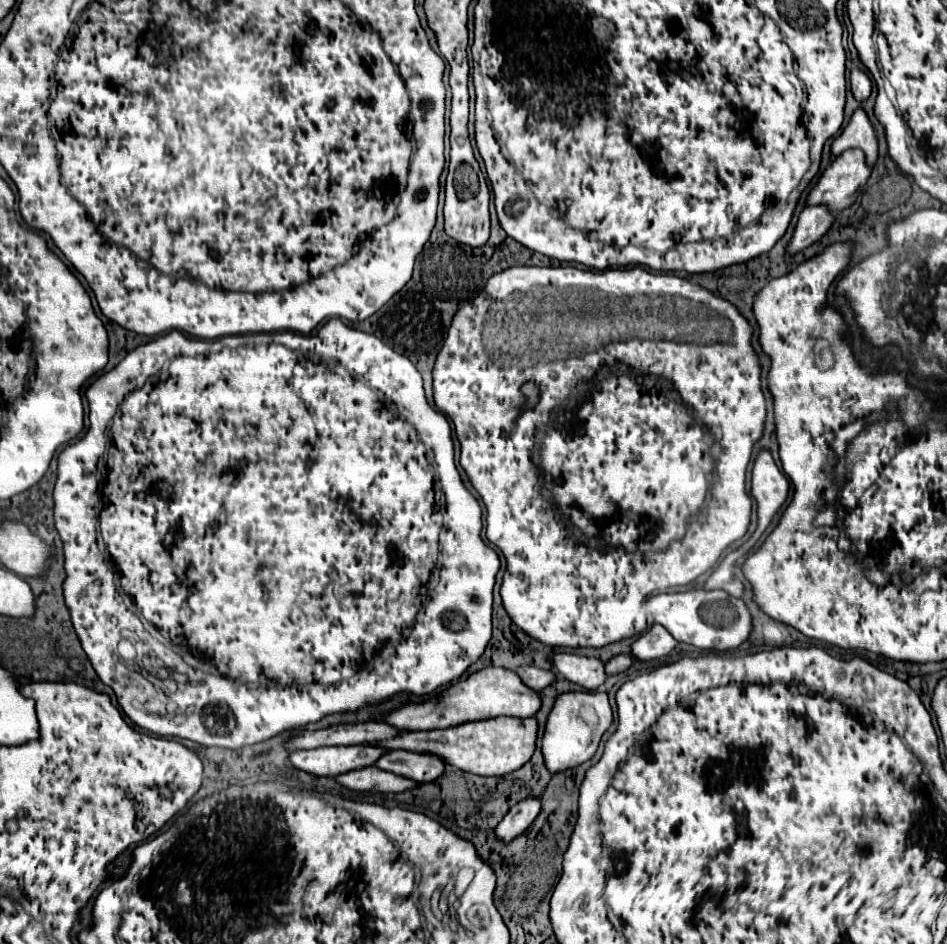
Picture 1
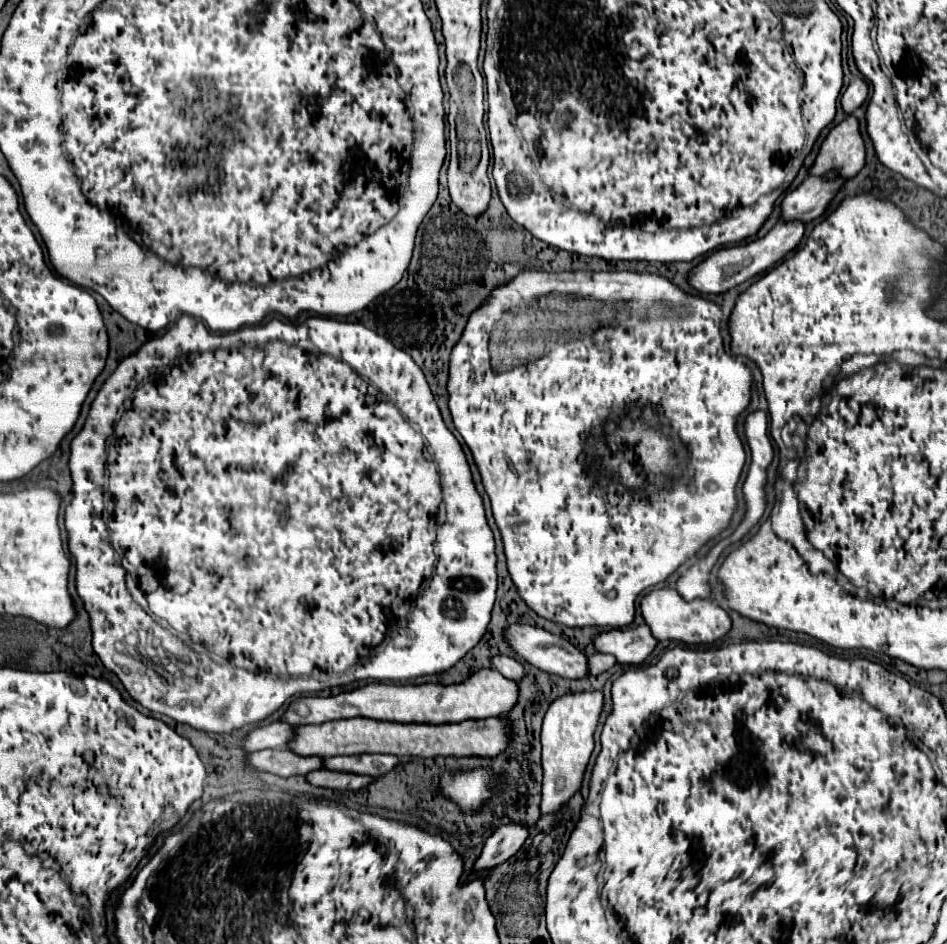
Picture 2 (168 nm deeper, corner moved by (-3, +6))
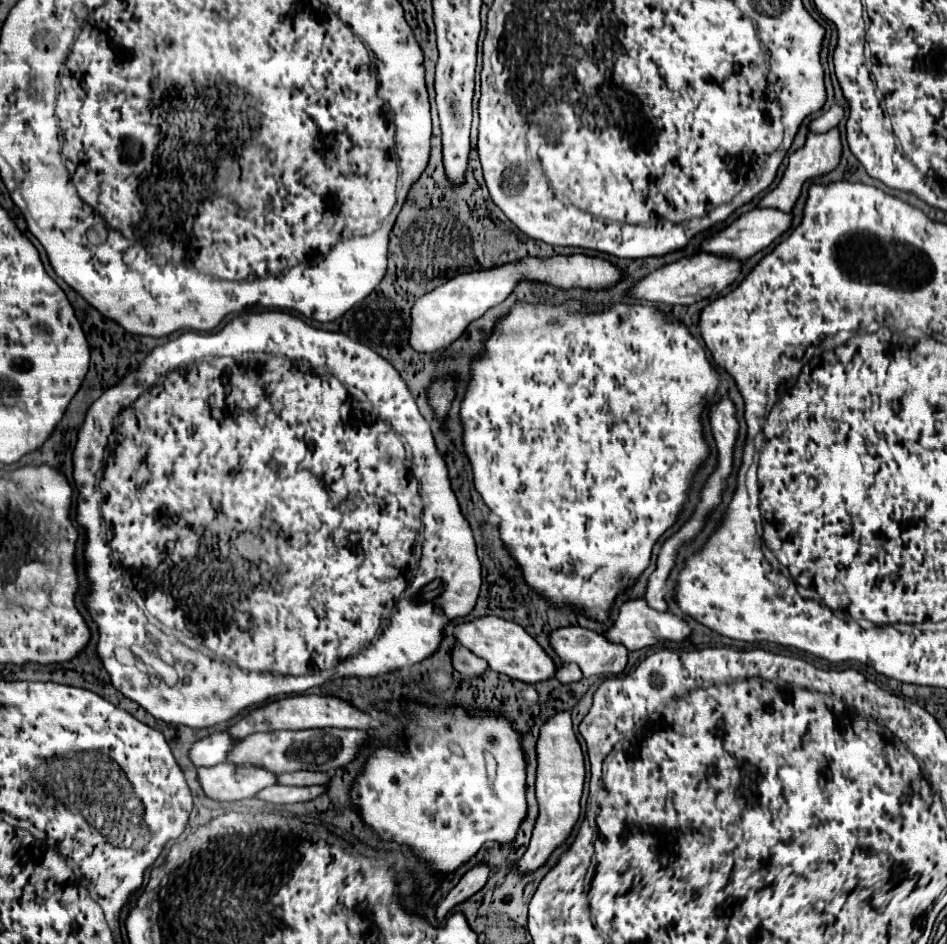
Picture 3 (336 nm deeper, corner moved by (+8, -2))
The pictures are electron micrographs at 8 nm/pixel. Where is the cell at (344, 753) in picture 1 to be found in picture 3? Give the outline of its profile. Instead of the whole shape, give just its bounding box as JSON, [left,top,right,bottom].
[196,762,276,802]

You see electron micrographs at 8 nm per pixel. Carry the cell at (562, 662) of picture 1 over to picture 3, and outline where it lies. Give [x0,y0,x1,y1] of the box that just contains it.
[454,616,556,684]

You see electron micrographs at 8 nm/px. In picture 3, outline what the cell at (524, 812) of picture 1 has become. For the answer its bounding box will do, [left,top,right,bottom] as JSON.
[436,864,490,922]

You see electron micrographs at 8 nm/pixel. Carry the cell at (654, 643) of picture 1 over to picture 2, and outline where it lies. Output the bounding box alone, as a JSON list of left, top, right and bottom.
[595,624,657,664]

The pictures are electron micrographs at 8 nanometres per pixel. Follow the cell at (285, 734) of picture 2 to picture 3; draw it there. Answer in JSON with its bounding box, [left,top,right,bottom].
[188,732,234,766]

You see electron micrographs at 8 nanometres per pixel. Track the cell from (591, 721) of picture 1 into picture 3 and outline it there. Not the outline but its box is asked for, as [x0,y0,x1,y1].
[518,712,584,876]

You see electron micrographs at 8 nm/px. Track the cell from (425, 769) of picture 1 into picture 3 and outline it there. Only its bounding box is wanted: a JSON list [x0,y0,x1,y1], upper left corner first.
[276,772,328,786]

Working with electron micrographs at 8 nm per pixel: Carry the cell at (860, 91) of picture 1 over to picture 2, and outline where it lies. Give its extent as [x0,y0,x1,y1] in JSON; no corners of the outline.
[841,78,869,114]

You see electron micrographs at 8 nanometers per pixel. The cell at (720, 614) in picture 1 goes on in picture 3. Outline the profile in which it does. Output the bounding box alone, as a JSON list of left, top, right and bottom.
[602,598,690,650]

